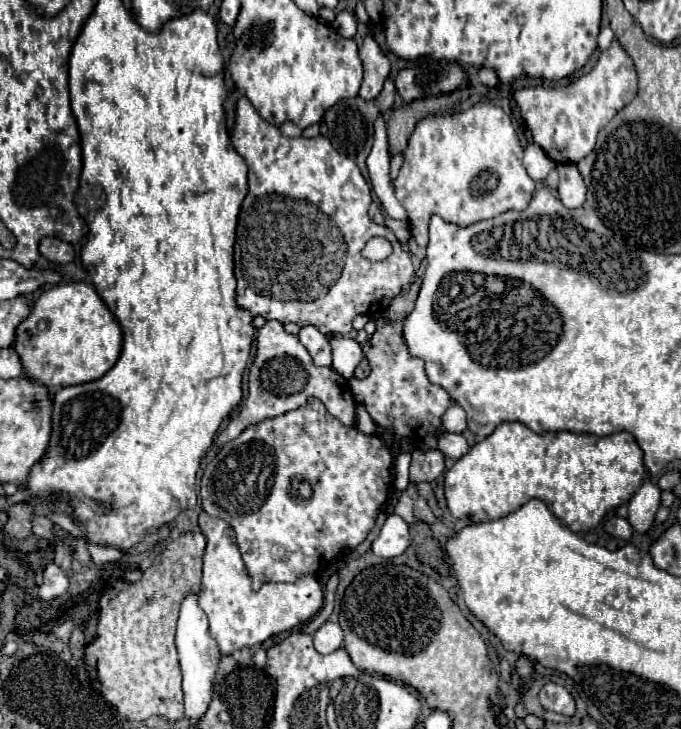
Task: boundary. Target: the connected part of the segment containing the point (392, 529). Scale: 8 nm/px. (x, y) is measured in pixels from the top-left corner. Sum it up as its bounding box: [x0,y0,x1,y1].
[372,514,410,558]

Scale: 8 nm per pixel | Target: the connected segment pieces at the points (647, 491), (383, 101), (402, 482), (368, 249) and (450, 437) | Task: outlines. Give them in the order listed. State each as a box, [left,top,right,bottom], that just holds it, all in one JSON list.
[[628,480,660,534],[324,78,396,181],[394,452,410,490],[362,237,392,261],[438,432,470,460]]

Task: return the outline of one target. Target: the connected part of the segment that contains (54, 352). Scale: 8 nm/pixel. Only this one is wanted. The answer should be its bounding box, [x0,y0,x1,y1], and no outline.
[14,282,122,388]

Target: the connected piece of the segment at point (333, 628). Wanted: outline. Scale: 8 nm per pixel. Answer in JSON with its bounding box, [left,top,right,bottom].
[314,622,342,654]

